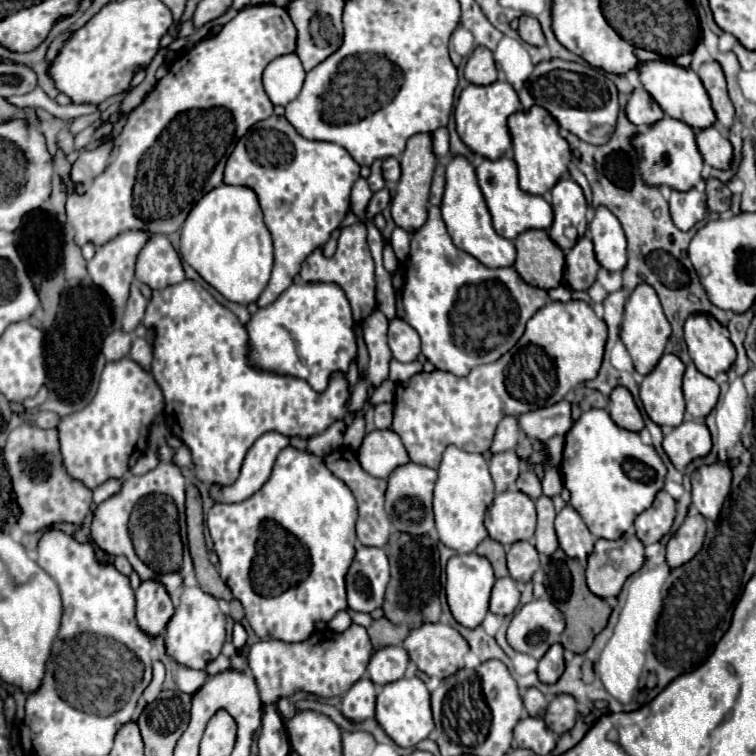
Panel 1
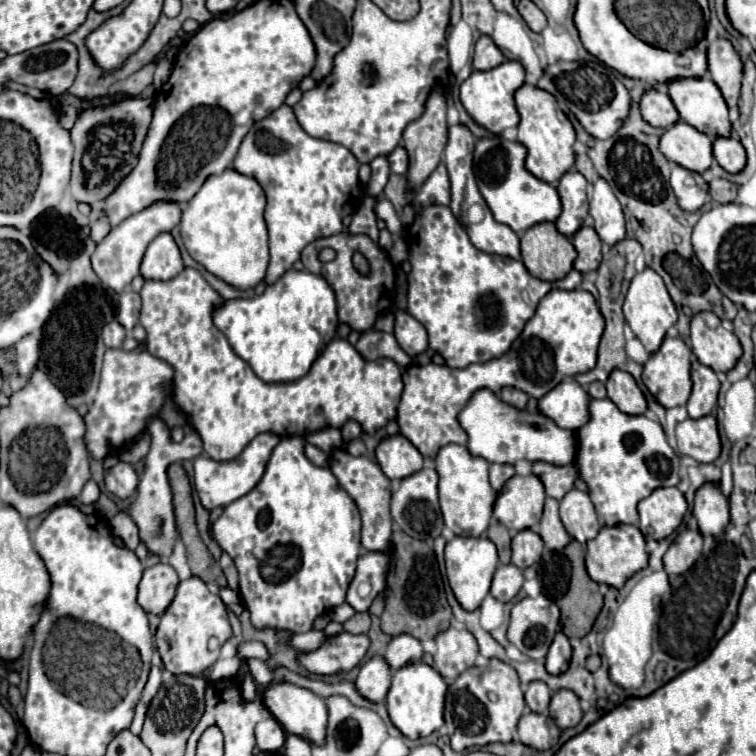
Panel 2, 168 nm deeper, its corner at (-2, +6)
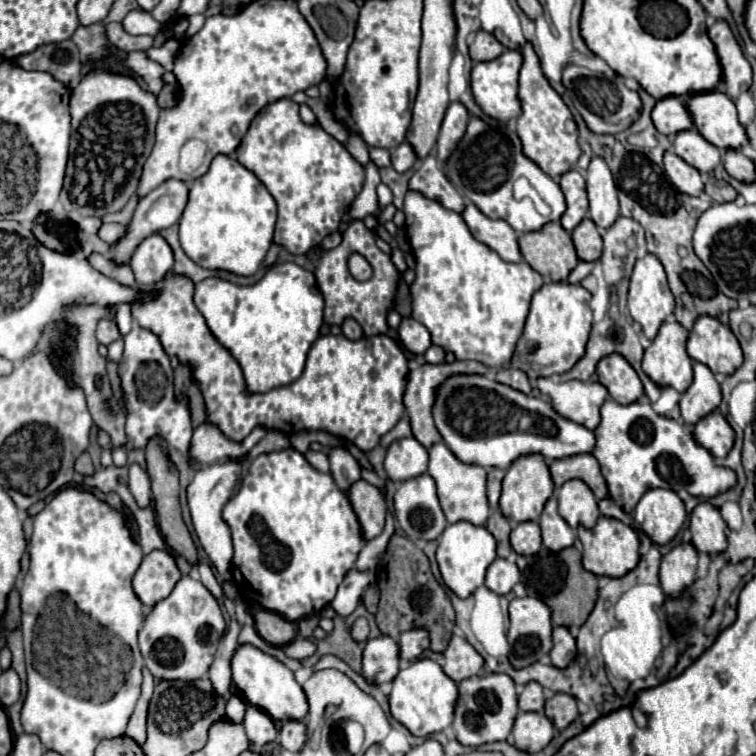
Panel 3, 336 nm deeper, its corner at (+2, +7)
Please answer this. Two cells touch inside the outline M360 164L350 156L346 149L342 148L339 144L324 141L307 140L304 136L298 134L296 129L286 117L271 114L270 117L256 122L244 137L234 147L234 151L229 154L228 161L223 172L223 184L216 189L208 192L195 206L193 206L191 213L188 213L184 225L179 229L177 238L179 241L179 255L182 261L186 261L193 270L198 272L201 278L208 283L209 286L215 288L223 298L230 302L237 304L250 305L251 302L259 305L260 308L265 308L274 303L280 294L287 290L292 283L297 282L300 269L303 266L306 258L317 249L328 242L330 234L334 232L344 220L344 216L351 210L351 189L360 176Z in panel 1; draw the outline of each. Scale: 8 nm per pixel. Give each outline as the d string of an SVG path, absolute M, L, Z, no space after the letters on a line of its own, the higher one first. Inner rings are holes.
M271 114L270 117L256 122L229 154L223 172L223 183L231 186L246 186L254 191L264 222L274 245L274 264L266 289L263 290L255 304L265 308L274 303L280 294L287 290L292 283L297 282L300 269L306 258L328 242L351 210L351 189L360 176L360 164L350 156L346 149L339 144L324 141L307 140L298 134L286 117Z
M223 183L212 189L193 206L177 238L182 261L226 300L250 305L266 289L274 264L274 245L256 194L250 188Z

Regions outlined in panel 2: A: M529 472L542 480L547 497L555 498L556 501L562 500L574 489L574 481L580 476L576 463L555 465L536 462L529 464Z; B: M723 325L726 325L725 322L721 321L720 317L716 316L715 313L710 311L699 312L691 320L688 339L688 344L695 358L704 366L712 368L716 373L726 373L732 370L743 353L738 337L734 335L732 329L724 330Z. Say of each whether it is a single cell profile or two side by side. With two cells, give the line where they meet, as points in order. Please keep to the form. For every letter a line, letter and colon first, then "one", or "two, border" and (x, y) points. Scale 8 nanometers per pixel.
A: one
B: one

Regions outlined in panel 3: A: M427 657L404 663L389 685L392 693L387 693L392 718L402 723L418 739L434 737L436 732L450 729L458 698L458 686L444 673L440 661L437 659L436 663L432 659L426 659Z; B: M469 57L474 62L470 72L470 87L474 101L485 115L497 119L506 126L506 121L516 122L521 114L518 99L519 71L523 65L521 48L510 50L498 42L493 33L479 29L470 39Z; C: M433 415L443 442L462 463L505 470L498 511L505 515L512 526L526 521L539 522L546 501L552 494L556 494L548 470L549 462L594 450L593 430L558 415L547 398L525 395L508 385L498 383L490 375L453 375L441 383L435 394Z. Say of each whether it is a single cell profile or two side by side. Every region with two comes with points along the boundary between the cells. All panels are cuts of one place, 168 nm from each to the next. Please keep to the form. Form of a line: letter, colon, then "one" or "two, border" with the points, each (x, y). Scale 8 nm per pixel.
A: one
B: two, border (505, 48), (498, 56), (490, 60), (474, 62)
C: two, border (548, 462), (540, 454), (527, 454), (519, 456), (505, 470)

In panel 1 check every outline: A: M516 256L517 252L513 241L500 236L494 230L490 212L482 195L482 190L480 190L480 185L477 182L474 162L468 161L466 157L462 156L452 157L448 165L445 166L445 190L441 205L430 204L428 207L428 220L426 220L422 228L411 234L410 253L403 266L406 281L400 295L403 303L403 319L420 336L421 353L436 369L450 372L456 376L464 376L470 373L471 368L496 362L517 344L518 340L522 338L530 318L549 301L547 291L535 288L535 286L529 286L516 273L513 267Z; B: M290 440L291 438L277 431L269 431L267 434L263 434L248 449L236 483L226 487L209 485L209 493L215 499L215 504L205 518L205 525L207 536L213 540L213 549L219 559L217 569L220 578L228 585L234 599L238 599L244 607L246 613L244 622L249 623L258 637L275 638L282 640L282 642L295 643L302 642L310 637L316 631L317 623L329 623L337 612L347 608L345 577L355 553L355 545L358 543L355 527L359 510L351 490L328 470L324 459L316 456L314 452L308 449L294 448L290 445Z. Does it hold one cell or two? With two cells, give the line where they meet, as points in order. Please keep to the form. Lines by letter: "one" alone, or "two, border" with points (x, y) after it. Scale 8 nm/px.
A: two, border (439, 205), (446, 231), (451, 241), (459, 249), (467, 251), (487, 267), (512, 267)
B: two, border (289, 445), (277, 454), (269, 477), (254, 493), (240, 501), (215, 501)

